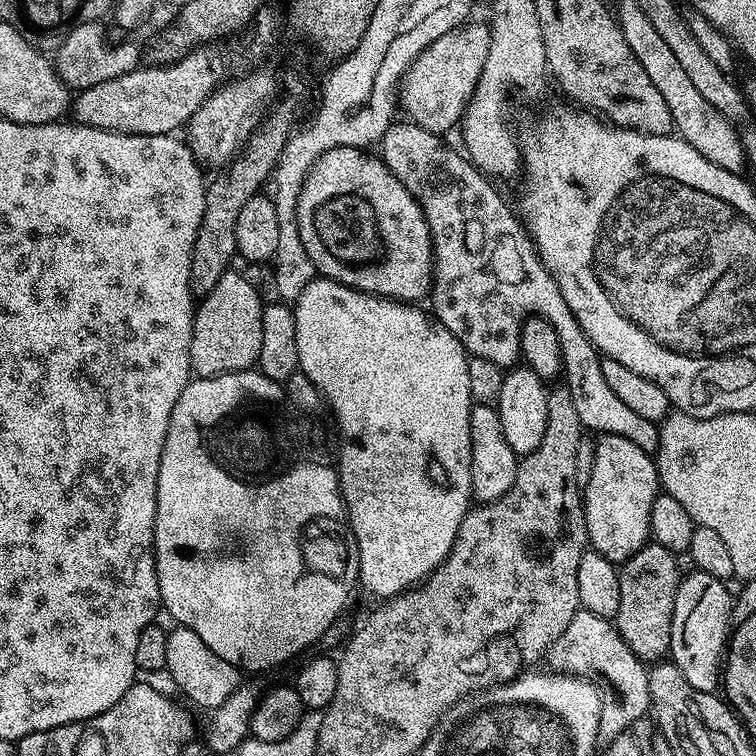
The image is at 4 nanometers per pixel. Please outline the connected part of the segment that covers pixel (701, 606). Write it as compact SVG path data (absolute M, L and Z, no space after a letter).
M689 571L681 579L678 594L674 598L674 614L670 622L671 663L678 666L682 678L699 692L715 693L722 684L722 661L730 639L733 593L728 593L728 584L705 572Z

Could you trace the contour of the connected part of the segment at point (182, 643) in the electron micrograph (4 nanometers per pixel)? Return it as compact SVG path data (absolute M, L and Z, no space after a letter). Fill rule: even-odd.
M179 626L173 629L166 638L167 675L172 675L173 682L180 687L181 694L190 703L205 710L222 706L222 702L226 702L226 698L230 698L230 694L238 690L242 682L241 669L226 662L226 658L218 658L218 654L214 654L214 650L210 650L210 646L206 646L206 642L202 642L202 638L194 634L194 630Z

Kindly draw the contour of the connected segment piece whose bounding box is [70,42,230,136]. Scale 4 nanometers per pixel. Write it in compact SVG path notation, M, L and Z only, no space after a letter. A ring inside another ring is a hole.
M216 42L205 44L192 49L182 59L173 60L171 64L156 64L152 68L141 66L118 78L98 82L98 86L79 89L70 105L71 115L75 123L107 132L121 132L131 136L166 136L179 133L179 128L181 131L187 125L192 115L202 106L202 102L206 102L206 98L210 98L210 94L214 94L229 79L228 56L220 46Z

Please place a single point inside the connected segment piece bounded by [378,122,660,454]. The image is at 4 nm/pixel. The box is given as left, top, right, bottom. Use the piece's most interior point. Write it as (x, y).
(487, 278)

